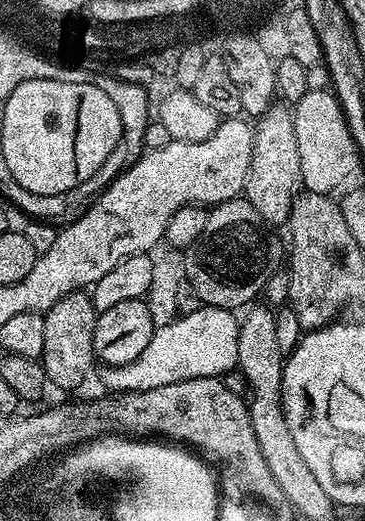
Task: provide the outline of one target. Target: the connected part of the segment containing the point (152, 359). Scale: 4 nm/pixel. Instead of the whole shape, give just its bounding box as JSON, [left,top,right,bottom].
[97,305,239,394]

